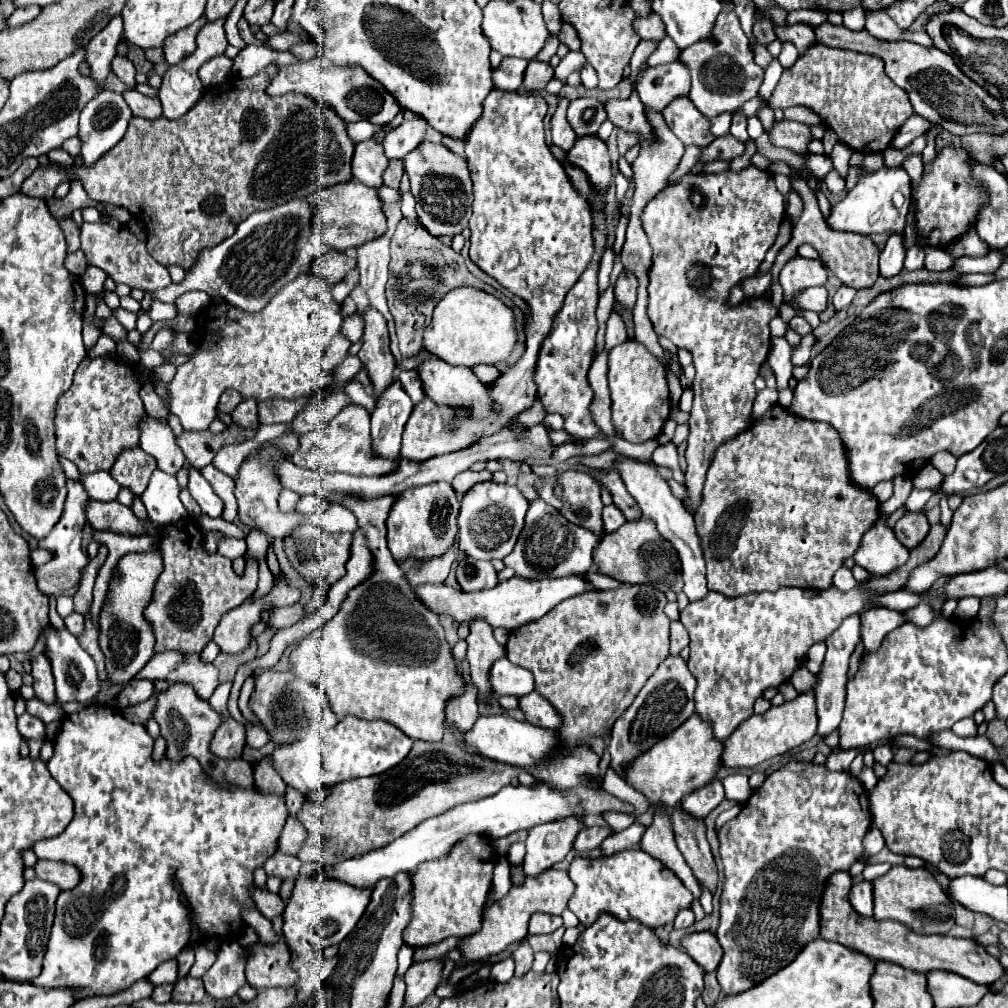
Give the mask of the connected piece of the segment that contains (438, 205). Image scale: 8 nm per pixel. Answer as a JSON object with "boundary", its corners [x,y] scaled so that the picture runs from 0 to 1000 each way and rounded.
{"boundary":[[[420,141],[400,157],[400,163],[402,163],[402,171],[408,177],[408,190],[414,198],[412,210],[416,214],[416,220],[430,234],[457,232],[465,222],[467,200],[469,200],[467,175],[461,157],[449,153],[439,143]]]}

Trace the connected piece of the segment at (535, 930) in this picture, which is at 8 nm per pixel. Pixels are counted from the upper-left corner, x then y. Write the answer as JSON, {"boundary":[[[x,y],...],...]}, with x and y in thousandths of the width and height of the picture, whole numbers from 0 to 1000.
{"boundary":[[[533,905],[533,907],[527,909],[527,913],[525,913],[525,927],[547,927],[547,925],[551,925],[557,917],[559,917],[557,909],[547,909],[547,907]]]}

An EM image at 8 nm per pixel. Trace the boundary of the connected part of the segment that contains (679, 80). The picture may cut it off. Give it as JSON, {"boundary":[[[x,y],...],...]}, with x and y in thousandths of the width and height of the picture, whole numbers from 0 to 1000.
{"boundary":[[[670,60],[658,65],[644,65],[632,79],[630,87],[640,107],[646,107],[648,111],[658,111],[658,107],[666,99],[682,95],[684,81],[684,69],[674,60]]]}

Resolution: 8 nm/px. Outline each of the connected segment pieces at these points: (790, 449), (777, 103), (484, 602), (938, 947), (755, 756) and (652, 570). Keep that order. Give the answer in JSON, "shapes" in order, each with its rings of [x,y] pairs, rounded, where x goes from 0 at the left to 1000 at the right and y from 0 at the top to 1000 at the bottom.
{"shapes":[[[[773,401],[765,403],[755,415],[749,417],[749,421],[733,431],[729,437],[719,438],[701,468],[699,484],[697,484],[697,496],[691,508],[688,510],[689,522],[693,528],[693,534],[697,538],[697,554],[701,556],[701,573],[707,573],[707,585],[717,587],[719,591],[737,591],[745,587],[769,587],[777,581],[787,581],[787,583],[822,583],[826,579],[826,569],[830,563],[836,562],[836,558],[850,548],[854,534],[860,526],[866,524],[866,520],[872,516],[872,498],[866,492],[866,488],[860,488],[856,484],[850,484],[842,476],[842,466],[840,466],[840,452],[836,438],[830,431],[830,427],[818,419],[805,419],[805,417],[793,417],[791,413],[783,411],[779,405]]],[[[816,44],[803,46],[801,52],[775,73],[763,105],[777,109],[783,105],[799,105],[807,109],[814,121],[830,133],[830,139],[848,151],[876,151],[888,131],[906,113],[900,91],[878,73],[876,60],[844,50],[820,48]]],[[[509,571],[505,575],[495,577],[487,585],[475,585],[475,587],[459,587],[459,585],[451,585],[439,579],[436,581],[420,579],[412,583],[412,591],[416,591],[416,595],[420,595],[420,599],[428,603],[428,607],[432,607],[434,611],[443,611],[451,619],[481,615],[489,623],[497,621],[501,625],[513,625],[515,621],[523,617],[531,617],[537,611],[541,611],[555,597],[568,593],[572,589],[578,589],[578,587],[586,587],[586,585],[590,583],[580,575],[580,571],[561,571],[555,575],[519,575],[515,571]]],[[[828,865],[824,873],[820,873],[820,881],[816,881],[816,893],[814,893],[814,905],[813,905],[816,933],[832,935],[868,952],[888,954],[900,962],[914,964],[914,966],[920,966],[926,962],[938,962],[978,978],[985,976],[997,966],[997,960],[991,956],[991,952],[983,948],[977,942],[977,938],[971,937],[969,933],[943,931],[943,929],[918,929],[918,927],[904,925],[900,919],[886,913],[868,913],[868,911],[852,909],[842,897],[844,879],[846,877],[844,877],[842,865]]],[[[801,687],[791,690],[787,696],[779,696],[777,700],[767,700],[759,708],[747,708],[717,736],[715,758],[719,762],[745,762],[805,734],[811,728],[809,706],[811,706],[809,690],[807,687]]],[[[636,512],[634,516],[620,518],[614,526],[598,532],[594,542],[590,544],[588,558],[596,569],[608,571],[618,579],[642,579],[656,587],[668,585],[670,589],[674,589],[678,583],[678,573],[674,552],[670,552],[670,544],[666,544],[666,540],[662,540],[662,536],[658,536],[658,532],[650,528],[650,518]]]]}

